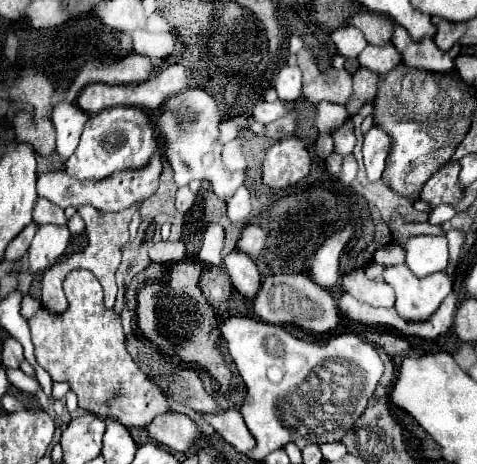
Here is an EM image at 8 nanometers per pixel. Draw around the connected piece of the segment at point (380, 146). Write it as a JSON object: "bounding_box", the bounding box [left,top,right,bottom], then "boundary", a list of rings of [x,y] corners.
{"bounding_box":[363,126,391,182],"boundary":[[[373,126],[365,134],[363,162],[365,162],[365,170],[367,170],[369,180],[375,182],[381,178],[381,174],[385,170],[385,158],[389,154],[389,148],[391,148],[391,138],[379,126]]]}

